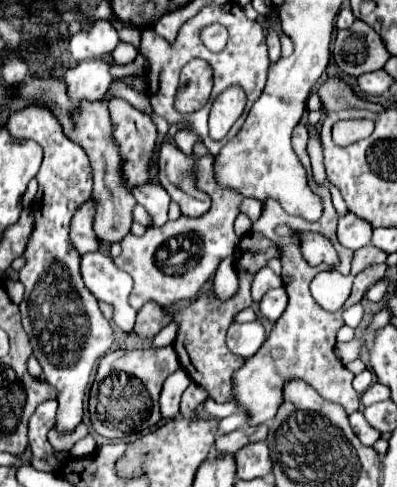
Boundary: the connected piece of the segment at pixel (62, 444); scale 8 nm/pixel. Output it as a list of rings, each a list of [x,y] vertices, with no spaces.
[[[83,423],[79,425],[79,429],[74,429],[71,433],[66,434],[58,433],[55,427],[53,427],[48,432],[48,439],[56,451],[65,451],[65,453],[69,453],[70,456],[71,447],[73,447],[79,439],[83,439],[87,433],[89,433],[89,431],[87,431],[87,427],[85,427]]]

